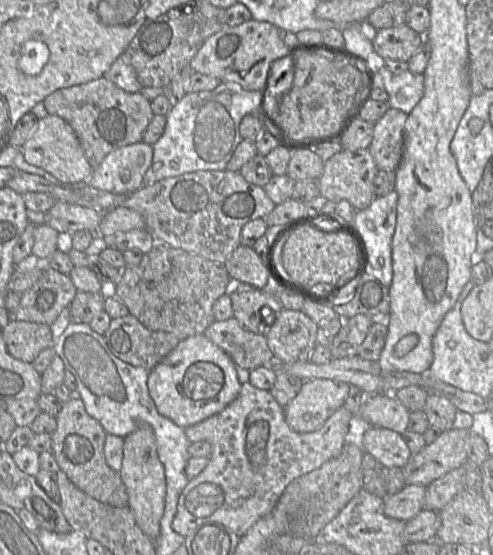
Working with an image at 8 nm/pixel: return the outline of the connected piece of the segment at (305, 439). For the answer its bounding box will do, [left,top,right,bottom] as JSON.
[172,383,371,538]

